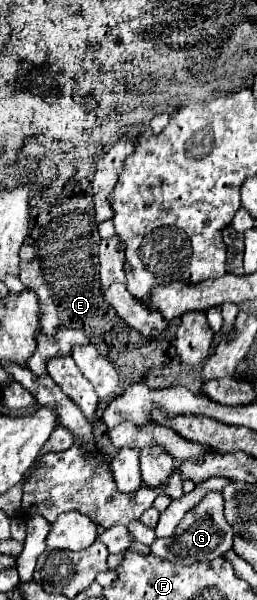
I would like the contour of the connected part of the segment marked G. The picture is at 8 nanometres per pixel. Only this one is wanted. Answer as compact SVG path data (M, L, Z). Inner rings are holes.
M210 492L202 498L202 502L192 508L176 526L174 536L170 538L156 538L150 544L150 550L154 556L162 560L170 560L174 564L194 564L194 562L206 562L222 556L224 552L232 550L232 526L224 518L224 500L220 492Z

